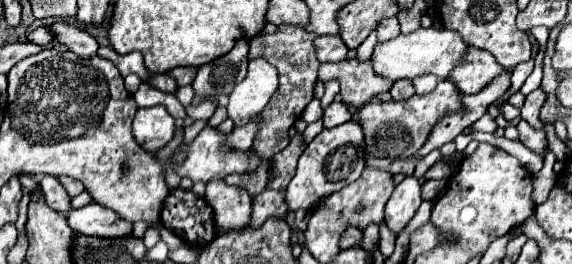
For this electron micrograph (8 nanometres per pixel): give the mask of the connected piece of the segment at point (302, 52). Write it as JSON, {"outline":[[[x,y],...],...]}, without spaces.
{"outline":[[[287,24],[279,26],[275,34],[267,34],[267,36],[257,34],[251,40],[251,56],[265,58],[279,72],[277,92],[271,96],[269,104],[255,116],[255,120],[259,122],[261,128],[259,128],[259,134],[255,136],[253,152],[259,156],[261,166],[257,170],[253,170],[251,174],[229,174],[225,178],[227,184],[241,186],[251,196],[257,196],[265,190],[271,158],[289,144],[289,128],[295,124],[295,120],[301,118],[305,106],[313,100],[313,84],[317,80],[317,70],[319,70],[319,60],[313,50],[313,40],[315,40],[315,34],[305,32],[301,26],[287,26]]]}

